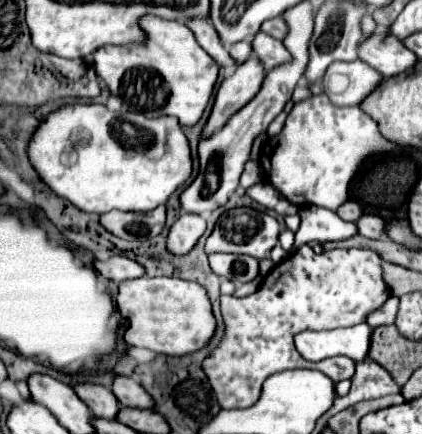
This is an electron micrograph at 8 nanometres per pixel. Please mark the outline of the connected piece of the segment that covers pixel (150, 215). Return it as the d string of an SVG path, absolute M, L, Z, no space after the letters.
M159 205L147 213L109 211L99 217L99 223L115 237L121 237L127 241L133 241L133 239L145 241L161 233L165 223L165 207Z

